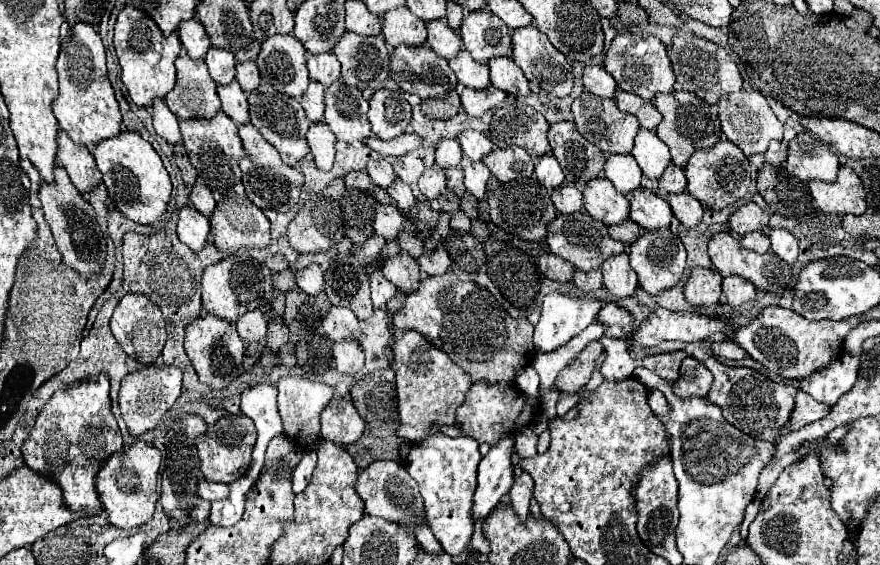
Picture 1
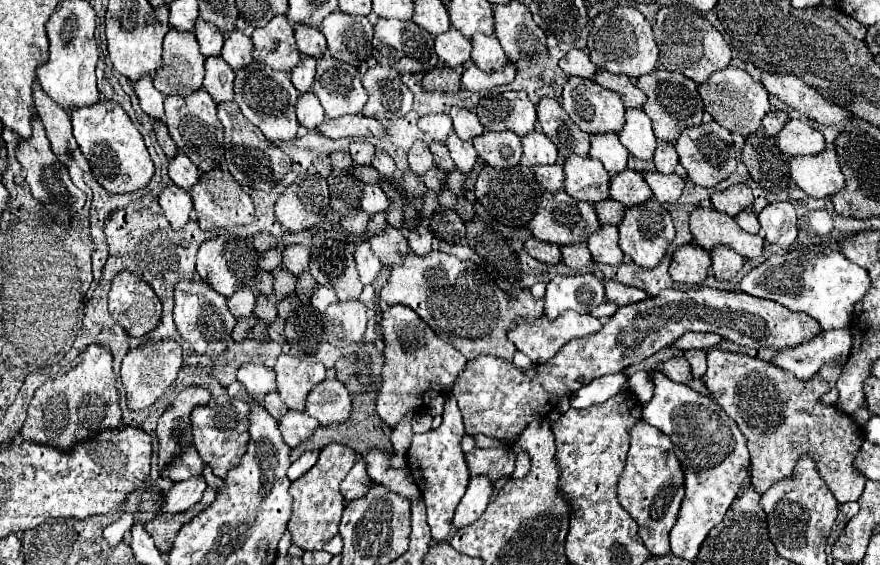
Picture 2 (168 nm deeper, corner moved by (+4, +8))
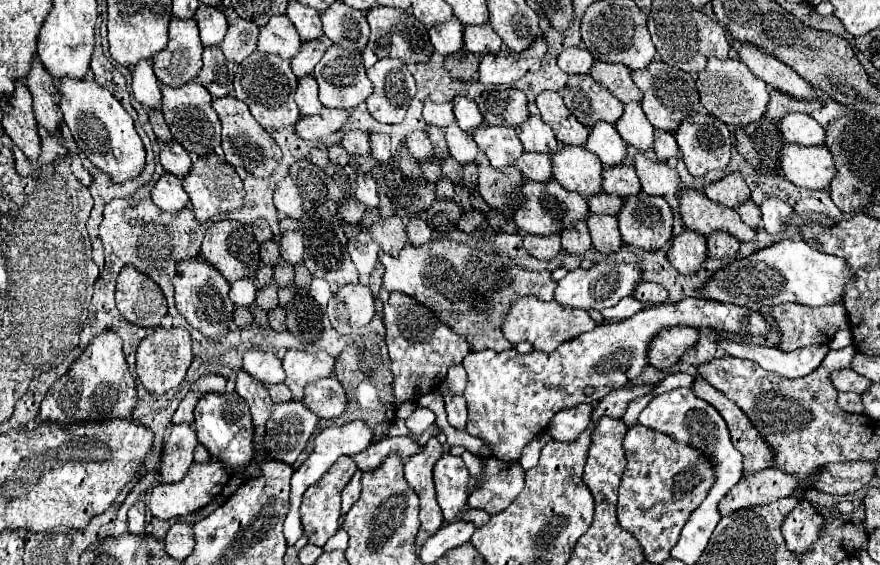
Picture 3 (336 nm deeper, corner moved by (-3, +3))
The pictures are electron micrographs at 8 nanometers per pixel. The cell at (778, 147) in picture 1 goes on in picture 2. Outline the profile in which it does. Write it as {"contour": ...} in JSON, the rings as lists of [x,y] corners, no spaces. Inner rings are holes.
{"contour":[[[769,111],[763,117],[763,129],[767,131],[767,135],[777,135],[787,121],[789,119],[787,119],[787,113],[785,111]]]}

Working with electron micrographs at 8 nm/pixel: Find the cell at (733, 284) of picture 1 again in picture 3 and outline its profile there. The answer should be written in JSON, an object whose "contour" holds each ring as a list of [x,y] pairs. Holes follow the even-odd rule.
{"contour":[[[724,232],[710,234],[706,238],[706,242],[708,242],[710,258],[722,260],[722,262],[732,262],[736,252],[738,252],[738,248],[740,248],[740,242],[736,238],[732,238],[730,234],[724,234]]]}

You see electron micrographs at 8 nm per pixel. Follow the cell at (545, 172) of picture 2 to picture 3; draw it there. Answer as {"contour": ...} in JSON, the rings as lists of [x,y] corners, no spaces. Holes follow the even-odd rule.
{"contour":[[[524,152],[516,160],[516,168],[534,182],[550,182],[552,180],[552,160],[546,154],[532,154]]]}

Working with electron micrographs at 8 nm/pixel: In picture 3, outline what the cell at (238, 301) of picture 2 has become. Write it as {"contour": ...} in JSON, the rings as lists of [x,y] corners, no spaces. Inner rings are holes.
{"contour":[[[242,278],[240,282],[234,282],[230,286],[230,300],[236,304],[236,306],[252,306],[254,300],[256,300],[256,286],[254,286],[254,280],[252,278]]]}

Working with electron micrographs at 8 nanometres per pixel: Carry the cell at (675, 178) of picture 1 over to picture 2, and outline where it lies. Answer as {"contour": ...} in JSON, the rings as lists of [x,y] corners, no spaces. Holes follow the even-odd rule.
{"contour":[[[659,141],[659,143],[657,143],[657,149],[655,149],[653,161],[655,161],[657,171],[667,175],[667,173],[673,173],[673,171],[675,171],[675,165],[677,165],[679,159],[677,159],[677,151],[675,151],[675,147],[673,147],[671,143]]]}

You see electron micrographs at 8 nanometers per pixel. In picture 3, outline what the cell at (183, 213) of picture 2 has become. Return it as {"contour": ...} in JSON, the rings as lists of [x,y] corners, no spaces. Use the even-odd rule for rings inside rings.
{"contour":[[[164,174],[156,186],[152,188],[152,200],[154,204],[164,212],[180,212],[188,206],[188,194],[182,186],[180,178],[172,178],[172,174]]]}

